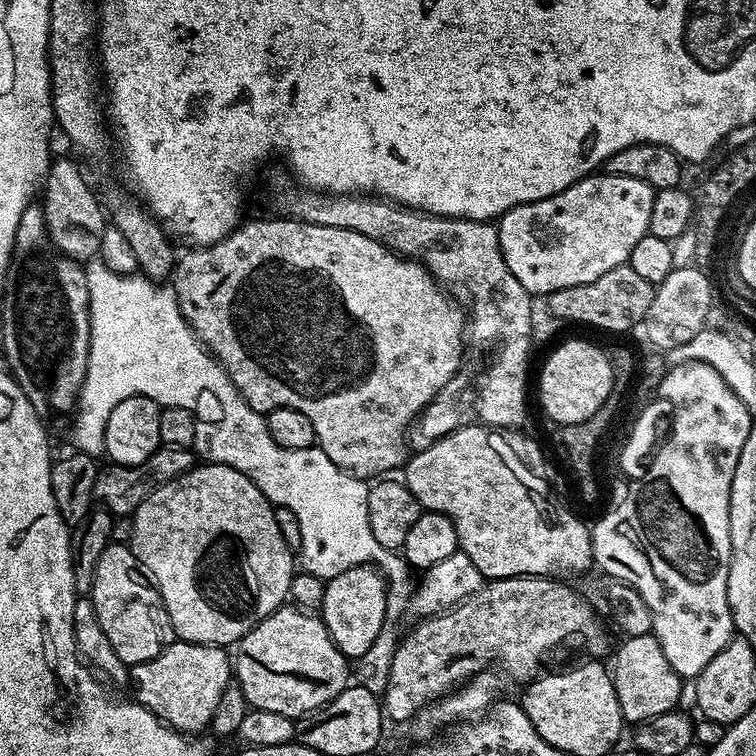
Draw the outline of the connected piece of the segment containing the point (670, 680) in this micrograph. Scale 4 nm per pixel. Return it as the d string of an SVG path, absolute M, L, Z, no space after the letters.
M655 636L627 637L620 642L611 653L610 671L614 690L618 694L618 706L625 721L635 726L644 720L658 718L658 714L673 711L679 705L676 703L680 700L682 677L674 670L674 666L670 666L670 662L666 662L666 654L662 654L662 646Z

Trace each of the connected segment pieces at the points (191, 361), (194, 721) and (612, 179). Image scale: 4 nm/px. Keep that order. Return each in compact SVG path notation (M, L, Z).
M93 258L87 261L84 268L86 274L86 286L88 287L88 295L90 297L90 322L92 323L92 347L90 349L90 359L88 369L86 370L86 378L80 387L80 398L76 401L74 409L74 417L76 416L76 425L72 428L72 440L76 443L75 447L79 451L84 452L87 456L100 458L105 455L104 451L104 435L106 434L106 422L110 418L110 410L114 410L114 406L118 406L118 402L122 402L126 398L134 398L135 396L145 396L151 400L155 400L157 404L165 408L185 408L196 415L196 443L194 452L201 461L210 464L221 464L222 466L230 466L234 470L238 470L246 476L254 484L260 493L268 499L268 503L276 508L285 508L290 510L290 514L294 514L294 518L298 522L298 530L300 538L298 541L298 549L300 548L300 556L298 552L298 564L305 572L310 575L316 575L318 579L327 582L330 578L337 576L342 570L348 570L350 566L355 564L371 564L377 569L385 581L390 585L388 588L388 610L394 617L400 616L409 607L413 585L408 585L408 572L410 573L410 565L399 551L389 550L378 546L378 542L374 542L374 534L370 534L370 522L368 518L368 490L369 485L365 483L361 477L352 476L349 472L344 472L338 466L334 466L334 462L330 462L330 458L326 458L326 454L318 446L311 448L303 448L302 450L286 450L282 446L278 446L278 442L274 442L274 438L270 438L270 430L268 429L268 421L259 412L255 412L247 402L238 394L238 390L234 386L231 378L226 374L223 366L217 362L211 352L200 343L196 332L192 329L192 325L186 322L186 318L182 314L182 310L178 306L178 298L175 290L167 283L157 282L155 279L149 278L143 274L135 274L136 276L123 276L120 272L115 272L112 268L107 268L100 261L100 258Z
M181 639L165 644L153 660L131 665L130 680L136 683L136 703L149 708L160 721L177 732L193 734L207 729L220 695L230 684L230 656L228 660L224 652L227 651L215 644L187 644Z
M589 174L550 198L519 204L499 217L498 242L502 258L506 266L510 266L510 274L514 274L533 297L547 298L551 292L589 284L610 270L625 267L638 238L649 235L650 210L656 197L652 185L629 176L600 175Z

